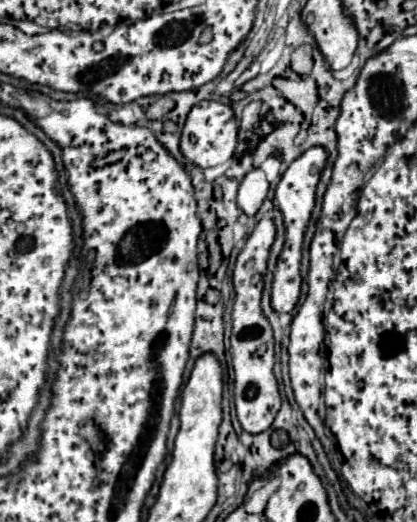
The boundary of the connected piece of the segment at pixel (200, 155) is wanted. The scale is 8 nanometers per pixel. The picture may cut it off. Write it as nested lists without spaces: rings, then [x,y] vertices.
[[[208,99],[192,107],[192,111],[188,113],[186,125],[182,129],[182,139],[180,139],[180,149],[186,159],[190,159],[200,169],[216,167],[234,155],[236,143],[238,143],[238,121],[230,105],[216,99]]]

